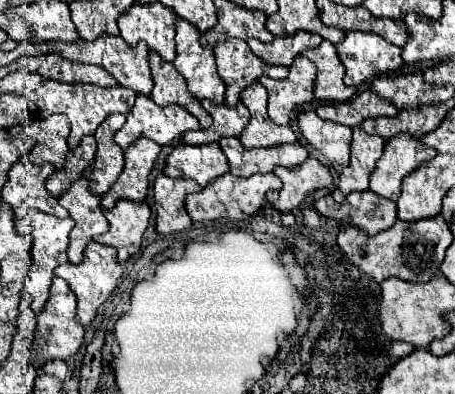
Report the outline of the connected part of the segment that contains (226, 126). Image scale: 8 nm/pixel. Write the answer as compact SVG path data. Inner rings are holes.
M201 101L203 109L213 117L213 123L209 129L189 131L183 135L183 141L189 145L201 145L201 143L215 143L223 137L239 137L245 125L249 123L249 111L243 103L235 107L227 105L213 105L213 101Z

